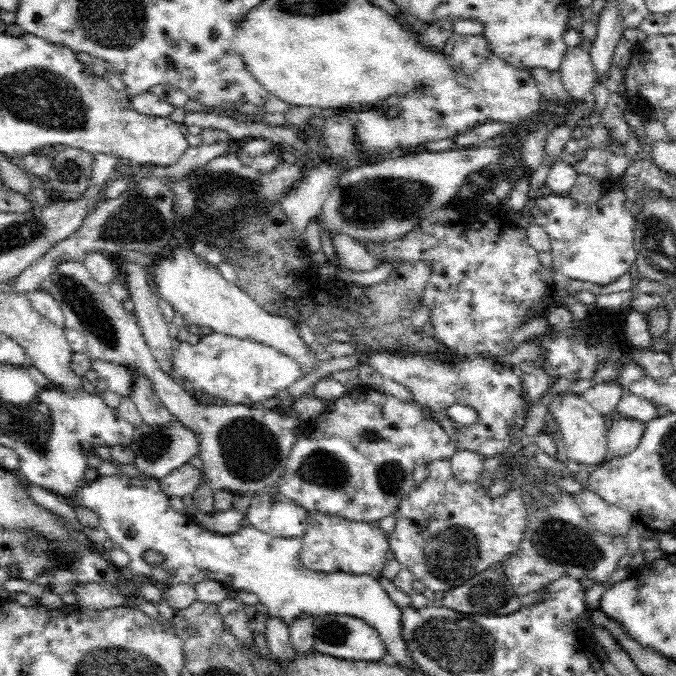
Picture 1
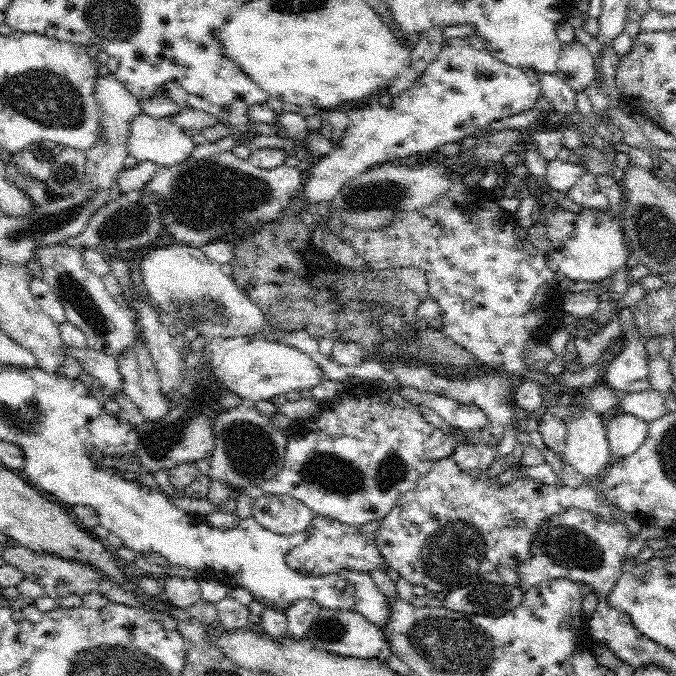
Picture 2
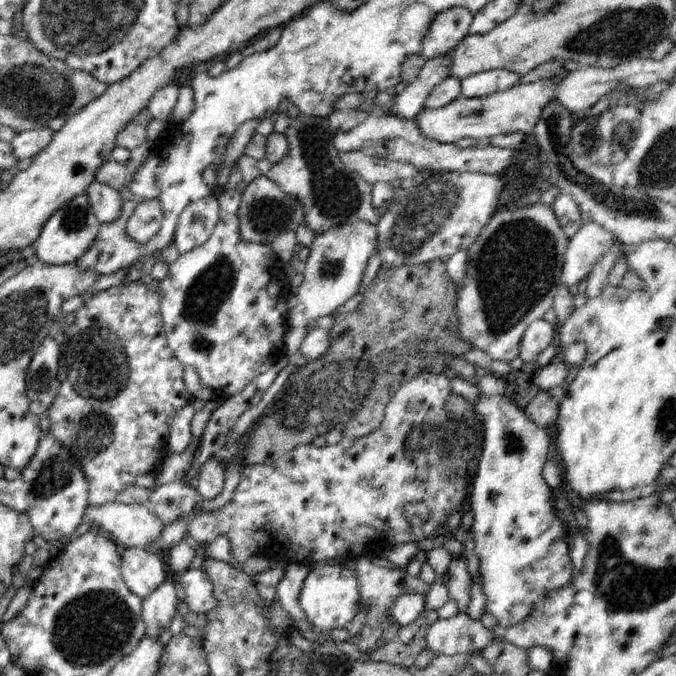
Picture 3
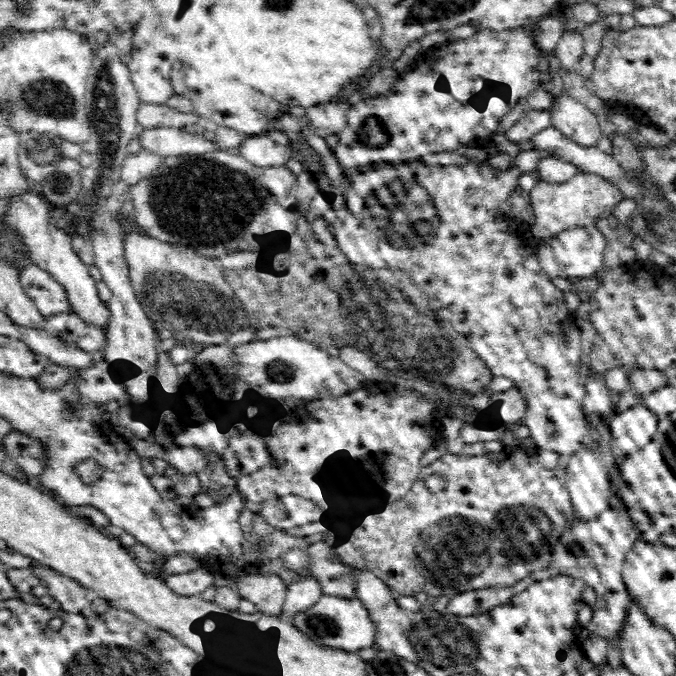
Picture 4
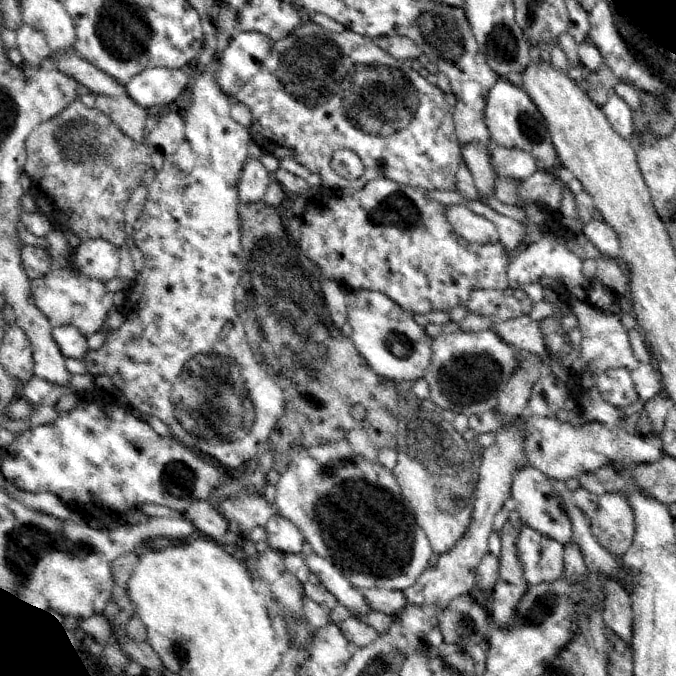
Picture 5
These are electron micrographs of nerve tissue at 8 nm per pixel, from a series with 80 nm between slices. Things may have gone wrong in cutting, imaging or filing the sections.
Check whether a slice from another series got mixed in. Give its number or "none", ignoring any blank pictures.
none

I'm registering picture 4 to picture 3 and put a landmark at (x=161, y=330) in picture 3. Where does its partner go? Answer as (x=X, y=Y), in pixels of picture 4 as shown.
(x=397, y=505)

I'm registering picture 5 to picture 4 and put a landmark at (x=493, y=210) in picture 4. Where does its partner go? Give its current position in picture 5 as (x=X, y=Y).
(x=137, y=345)

